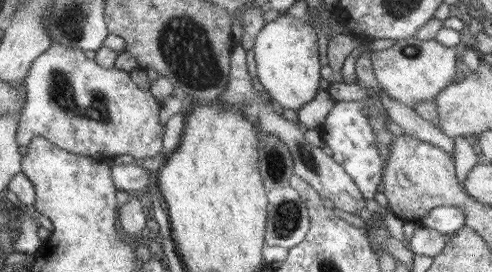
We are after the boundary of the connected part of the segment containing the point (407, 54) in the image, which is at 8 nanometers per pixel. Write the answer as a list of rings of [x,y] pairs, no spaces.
[[[414,37],[398,40],[389,49],[370,53],[370,62],[381,92],[413,109],[417,101],[434,99],[452,83],[456,49],[443,47],[434,39],[420,40]]]

